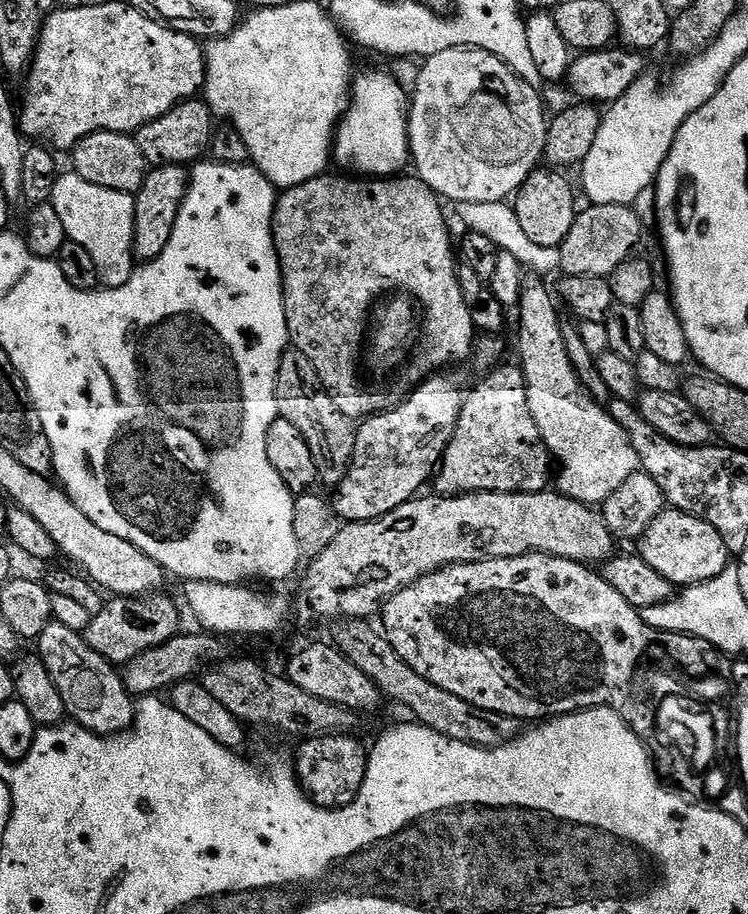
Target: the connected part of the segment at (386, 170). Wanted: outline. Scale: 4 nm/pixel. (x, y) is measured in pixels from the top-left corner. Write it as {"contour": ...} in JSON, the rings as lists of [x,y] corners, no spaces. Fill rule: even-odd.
{"contour":[[[364,72],[355,77],[352,82],[352,98],[348,108],[336,130],[334,141],[334,160],[340,163],[341,169],[364,178],[392,178],[403,173],[410,164],[410,145],[408,143],[408,113],[410,111],[410,96],[396,81],[395,75],[388,72]]]}

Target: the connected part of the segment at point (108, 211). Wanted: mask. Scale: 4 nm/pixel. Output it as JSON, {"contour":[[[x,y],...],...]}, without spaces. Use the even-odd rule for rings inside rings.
{"contour":[[[76,171],[57,175],[52,191],[52,204],[65,226],[67,239],[78,242],[78,246],[90,254],[100,275],[99,283],[106,288],[126,286],[130,282],[138,261],[132,251],[134,246],[134,216],[136,197],[122,190],[107,189],[106,186],[86,182]]]}

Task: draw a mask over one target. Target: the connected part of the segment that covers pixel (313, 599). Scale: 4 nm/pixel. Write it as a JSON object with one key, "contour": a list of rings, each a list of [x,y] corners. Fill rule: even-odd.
{"contour":[[[545,490],[543,492],[470,492],[459,496],[432,496],[421,495],[406,501],[398,510],[386,514],[377,520],[367,520],[361,524],[351,522],[341,527],[338,538],[334,538],[330,550],[324,550],[322,554],[311,561],[308,573],[304,576],[304,585],[300,588],[300,616],[308,620],[311,616],[317,616],[320,620],[332,620],[331,622],[343,622],[346,620],[362,620],[372,618],[372,615],[379,613],[385,602],[394,594],[398,594],[406,586],[418,582],[424,576],[436,572],[440,568],[448,568],[451,564],[476,564],[479,560],[497,560],[498,558],[514,558],[515,556],[529,556],[531,552],[541,552],[547,556],[557,556],[563,560],[576,560],[585,566],[600,566],[612,559],[614,549],[618,544],[612,531],[606,526],[603,515],[595,507],[583,504],[577,500],[571,500],[569,496],[560,495],[556,490]]]}

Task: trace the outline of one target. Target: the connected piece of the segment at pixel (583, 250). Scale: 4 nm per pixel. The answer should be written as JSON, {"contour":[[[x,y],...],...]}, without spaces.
{"contour":[[[629,205],[585,207],[577,215],[570,234],[566,234],[564,243],[560,245],[560,272],[564,276],[611,277],[622,262],[633,259],[637,255],[636,247],[644,236],[644,224],[640,216]]]}

